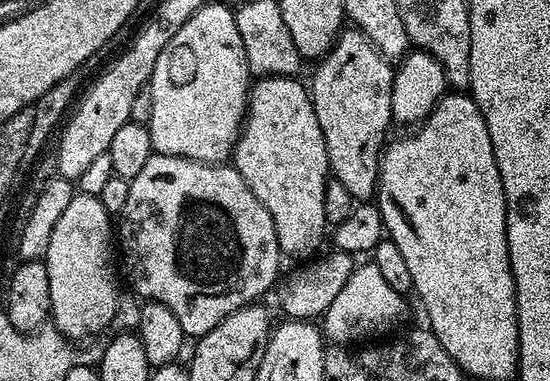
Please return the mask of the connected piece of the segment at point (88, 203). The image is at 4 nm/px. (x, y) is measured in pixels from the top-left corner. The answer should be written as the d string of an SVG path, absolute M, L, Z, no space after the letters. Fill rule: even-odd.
M76 194L71 199L70 205L61 214L61 219L58 220L57 226L53 226L53 234L49 238L49 250L45 257L45 263L49 270L49 298L51 299L51 315L53 327L61 336L66 336L68 341L76 342L75 340L87 340L90 336L95 336L98 332L103 332L107 327L112 327L115 314L119 311L119 302L121 293L119 293L119 280L121 284L121 276L115 273L115 264L117 268L117 244L113 239L113 216L112 213L105 210L105 206L101 203L97 196L85 196Z

